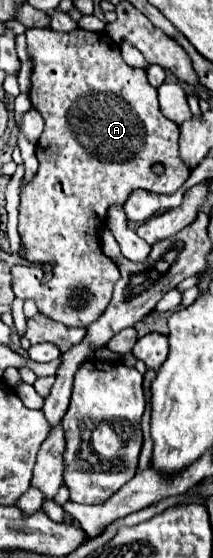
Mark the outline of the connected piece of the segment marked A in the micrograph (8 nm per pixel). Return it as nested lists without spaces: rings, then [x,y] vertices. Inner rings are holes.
[[[30,28],[26,30],[26,40],[28,40],[28,52],[32,56],[34,62],[34,74],[32,74],[32,88],[30,88],[30,100],[34,104],[34,108],[40,110],[42,118],[44,118],[44,132],[36,144],[36,158],[40,162],[38,172],[34,174],[34,178],[22,188],[20,192],[20,206],[18,206],[18,232],[22,238],[22,258],[28,262],[54,262],[54,270],[52,270],[52,278],[46,286],[40,286],[38,290],[34,290],[34,296],[30,296],[40,314],[50,316],[56,322],[62,322],[66,326],[76,326],[76,328],[86,328],[88,324],[92,324],[94,320],[98,320],[104,314],[104,308],[108,306],[108,300],[112,298],[112,288],[116,284],[116,280],[120,278],[120,272],[116,268],[116,264],[112,260],[108,260],[108,256],[104,256],[100,244],[96,244],[96,230],[104,224],[106,212],[112,204],[124,204],[128,200],[128,196],[134,190],[148,190],[148,192],[158,192],[158,194],[174,194],[190,176],[190,168],[184,164],[184,160],[180,158],[178,152],[178,126],[168,120],[160,108],[158,108],[158,92],[154,86],[148,84],[146,80],[146,72],[140,68],[132,68],[128,66],[122,56],[120,56],[120,48],[114,40],[108,40],[108,34],[104,32],[86,32],[86,30],[72,30],[68,34],[62,32],[54,32],[50,28]],[[154,164],[162,164],[164,172],[156,174],[152,170]]]

